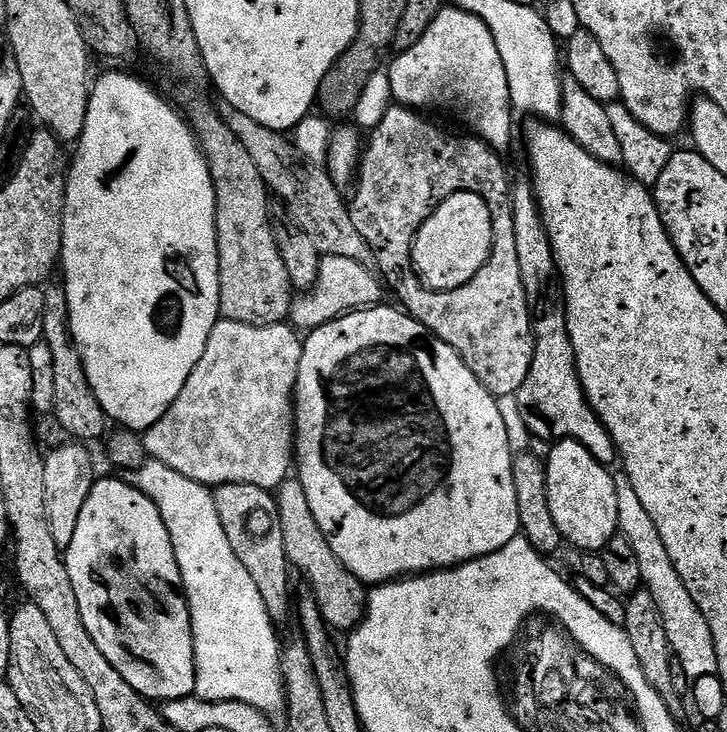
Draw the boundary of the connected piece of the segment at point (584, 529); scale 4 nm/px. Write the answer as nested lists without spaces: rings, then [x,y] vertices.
[[[558,440],[549,448],[552,449],[546,455],[546,486],[554,523],[561,537],[567,543],[569,540],[574,547],[581,548],[581,553],[599,553],[617,536],[620,527],[616,477],[605,465],[597,462],[586,446],[576,440]]]

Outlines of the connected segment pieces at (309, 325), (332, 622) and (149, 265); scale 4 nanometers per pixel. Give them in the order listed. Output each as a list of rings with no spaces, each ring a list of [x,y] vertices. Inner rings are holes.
[[[325,256],[321,259],[318,278],[313,288],[297,295],[292,302],[291,327],[307,334],[314,328],[321,328],[326,322],[336,320],[340,316],[346,316],[350,312],[358,312],[361,308],[374,308],[381,303],[380,288],[382,280],[373,269],[362,266],[350,258],[338,258],[337,256]]]
[[[289,478],[275,489],[278,518],[282,518],[282,542],[286,542],[286,558],[293,569],[304,575],[308,583],[307,591],[315,597],[318,608],[322,610],[322,618],[329,629],[337,633],[351,633],[364,618],[364,609],[368,603],[366,585],[342,562],[338,562],[338,554],[330,550],[330,542],[326,542],[326,534],[322,534],[322,526],[314,519],[310,510],[310,501],[306,498],[306,490],[298,478]],[[337,628],[337,629],[336,629]]]
[[[108,72],[97,84],[95,81],[88,93],[86,126],[75,145],[76,156],[74,152],[70,160],[64,203],[64,233],[60,258],[62,272],[64,268],[62,287],[68,299],[72,336],[86,366],[86,378],[90,378],[90,386],[109,421],[116,423],[117,420],[121,429],[141,434],[150,426],[154,426],[154,422],[158,422],[158,418],[162,418],[162,414],[166,414],[170,406],[174,406],[174,398],[182,394],[186,378],[190,378],[194,366],[198,366],[198,358],[202,358],[206,342],[210,342],[210,334],[217,320],[221,319],[220,267],[216,245],[216,191],[196,135],[192,133],[192,128],[183,115],[173,108],[146,81],[139,80],[128,72]]]

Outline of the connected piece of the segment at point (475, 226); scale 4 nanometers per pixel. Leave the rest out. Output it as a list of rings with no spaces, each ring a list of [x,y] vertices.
[[[459,191],[436,208],[419,228],[412,244],[412,263],[425,287],[449,292],[470,282],[486,264],[493,248],[493,214],[486,200],[472,191]]]

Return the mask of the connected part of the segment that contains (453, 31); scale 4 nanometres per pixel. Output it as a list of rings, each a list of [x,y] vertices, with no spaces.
[[[445,6],[430,22],[430,30],[418,38],[418,42],[409,52],[400,52],[391,57],[388,68],[388,88],[397,105],[413,110],[428,110],[424,108],[449,108],[457,112],[464,119],[464,124],[469,133],[480,137],[484,143],[501,154],[512,144],[512,116],[514,109],[510,98],[510,86],[506,82],[506,68],[502,66],[502,56],[498,54],[498,46],[494,42],[494,34],[474,14],[461,8]]]

